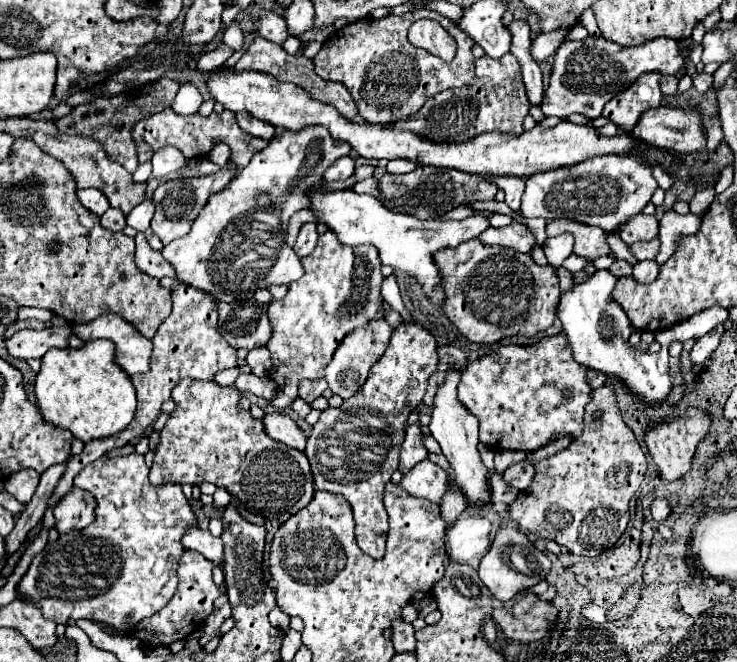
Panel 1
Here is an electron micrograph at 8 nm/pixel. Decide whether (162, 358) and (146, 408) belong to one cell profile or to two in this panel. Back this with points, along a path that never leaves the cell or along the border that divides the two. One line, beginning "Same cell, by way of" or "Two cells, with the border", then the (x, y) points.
Same cell, by way of (151, 405)

